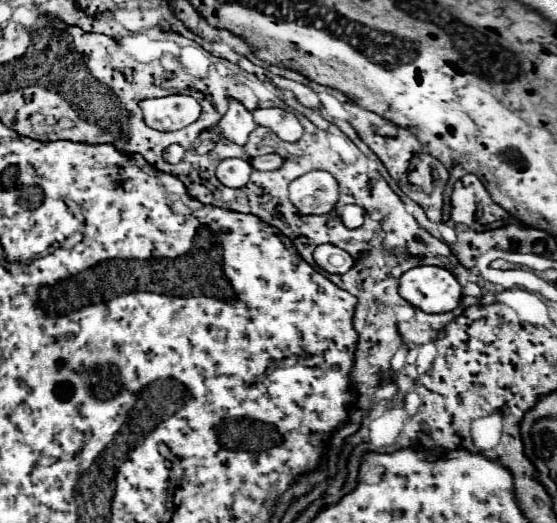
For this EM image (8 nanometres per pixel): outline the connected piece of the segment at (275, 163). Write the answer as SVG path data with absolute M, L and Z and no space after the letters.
M262 155L251 160L254 169L260 171L274 171L282 165L282 157L280 155Z

